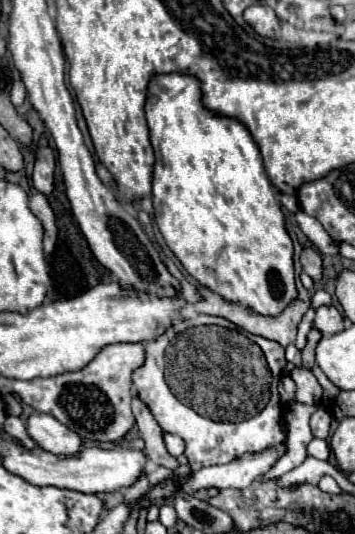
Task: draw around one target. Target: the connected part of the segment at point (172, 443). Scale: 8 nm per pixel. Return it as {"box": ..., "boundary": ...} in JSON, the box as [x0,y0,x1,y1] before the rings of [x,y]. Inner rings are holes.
{"box":[164,434,186,456],"boundary":[[[164,434],[164,442],[166,442],[166,448],[168,448],[170,454],[174,454],[174,456],[182,456],[184,454],[186,446],[184,446],[184,440],[180,436]]]}

